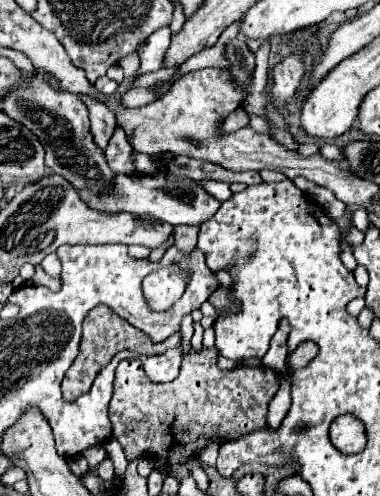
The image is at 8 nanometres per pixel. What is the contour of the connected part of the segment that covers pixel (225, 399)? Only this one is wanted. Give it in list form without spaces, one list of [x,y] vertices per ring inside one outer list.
[[[207,348],[201,354],[193,352],[183,356],[179,376],[167,384],[147,380],[143,370],[115,374],[109,420],[113,424],[113,436],[123,446],[127,460],[139,454],[157,456],[171,472],[185,478],[189,476],[185,460],[197,456],[209,440],[239,438],[255,428],[267,426],[267,404],[279,390],[279,374],[267,366],[237,366],[221,372],[215,362],[217,350]]]

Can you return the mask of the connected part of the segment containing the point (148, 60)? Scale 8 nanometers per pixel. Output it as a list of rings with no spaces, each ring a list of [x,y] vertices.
[[[159,28],[159,32],[153,32],[149,38],[145,38],[139,46],[139,52],[137,52],[141,58],[141,68],[137,74],[155,72],[155,70],[163,68],[169,42],[171,42],[169,28]]]

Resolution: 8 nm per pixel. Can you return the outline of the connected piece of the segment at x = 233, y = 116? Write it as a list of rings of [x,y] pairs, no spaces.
[[[244,110],[232,112],[222,125],[222,133],[233,133],[242,127],[247,126],[248,116]]]

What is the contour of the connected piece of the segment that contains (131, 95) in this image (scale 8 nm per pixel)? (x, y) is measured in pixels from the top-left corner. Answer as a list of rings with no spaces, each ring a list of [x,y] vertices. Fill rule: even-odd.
[[[132,88],[122,96],[121,103],[127,108],[138,108],[159,98],[151,88]]]

